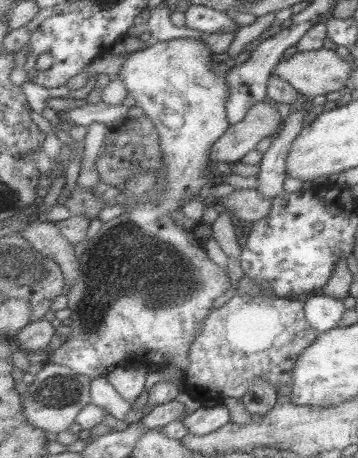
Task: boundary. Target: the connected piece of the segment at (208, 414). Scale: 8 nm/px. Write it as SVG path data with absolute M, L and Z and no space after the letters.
M221 403L212 407L201 406L189 414L183 423L189 429L189 434L206 435L229 424L229 408Z

